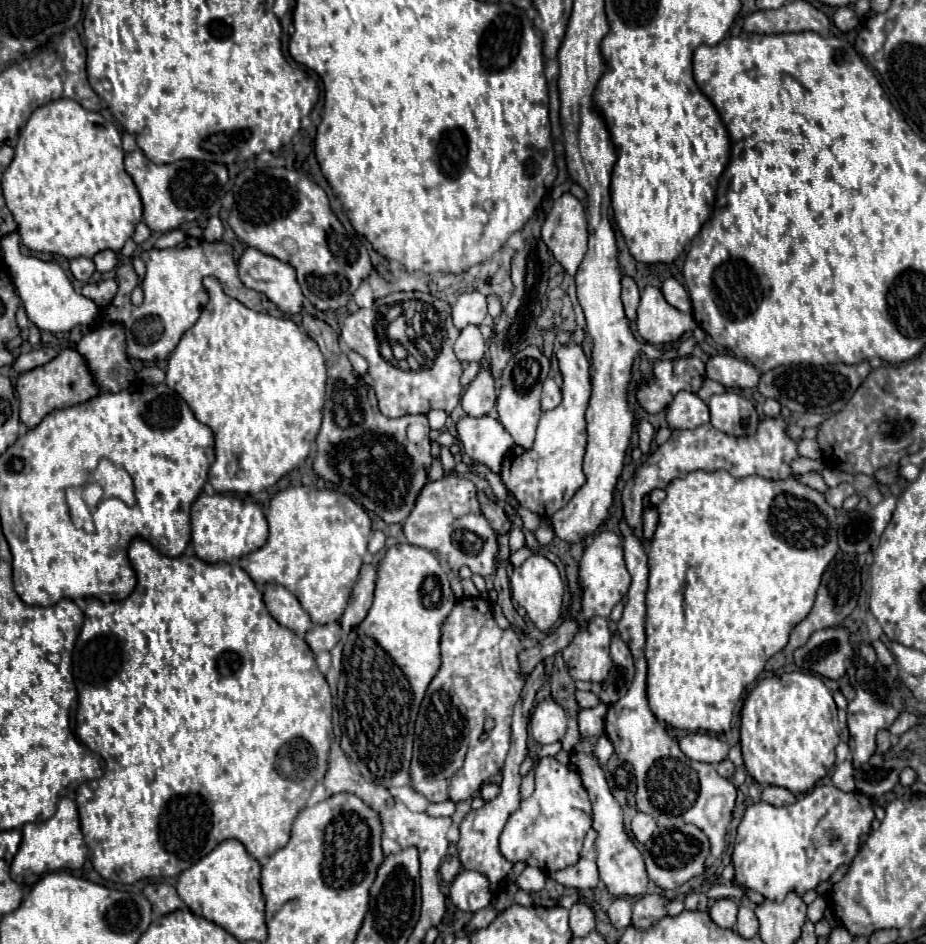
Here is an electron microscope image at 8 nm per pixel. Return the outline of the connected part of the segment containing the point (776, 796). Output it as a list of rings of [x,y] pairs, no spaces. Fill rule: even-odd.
[[[765,786],[761,800],[771,804],[771,806],[785,806],[785,804],[793,804],[797,798],[785,790],[785,788],[777,788],[777,786]]]

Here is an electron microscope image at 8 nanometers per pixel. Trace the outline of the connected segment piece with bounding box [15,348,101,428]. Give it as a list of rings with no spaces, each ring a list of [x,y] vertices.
[[[71,348],[59,352],[59,356],[53,358],[53,362],[47,362],[45,366],[39,366],[35,370],[21,374],[15,388],[19,394],[21,422],[27,428],[35,428],[53,410],[61,410],[61,408],[69,408],[69,406],[87,402],[89,398],[95,398],[101,392],[95,386],[93,376],[89,368],[85,366],[85,360],[81,358],[81,354],[77,354],[77,350],[71,350]]]

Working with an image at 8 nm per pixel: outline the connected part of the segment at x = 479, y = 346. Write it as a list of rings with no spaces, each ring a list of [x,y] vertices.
[[[467,326],[461,330],[457,342],[455,342],[455,354],[461,362],[473,362],[481,360],[485,354],[485,340],[477,326]]]

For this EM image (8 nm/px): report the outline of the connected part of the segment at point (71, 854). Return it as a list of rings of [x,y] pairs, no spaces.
[[[63,798],[57,806],[57,812],[39,824],[25,824],[23,826],[23,840],[19,846],[19,852],[13,858],[11,864],[11,878],[17,884],[33,884],[35,876],[43,876],[57,870],[77,870],[83,866],[87,858],[87,846],[81,834],[79,826],[79,814],[77,804],[69,798]]]

